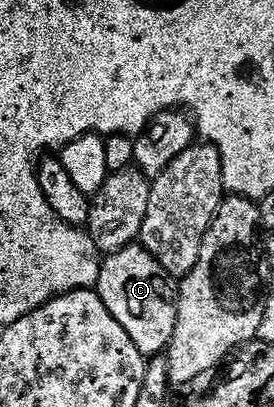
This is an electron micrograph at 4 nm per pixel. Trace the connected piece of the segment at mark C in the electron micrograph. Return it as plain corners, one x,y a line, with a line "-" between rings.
131,244
123,250
117,250
102,262
96,293
104,300
104,308
108,308
108,312
120,320
120,328
132,336
143,356
161,355
169,347
174,335
178,307
175,287
173,290
170,285
170,275
141,244

